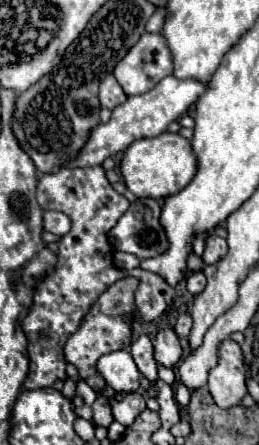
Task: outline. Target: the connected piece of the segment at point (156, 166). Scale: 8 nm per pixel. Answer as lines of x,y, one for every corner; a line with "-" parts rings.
164,132
156,138
140,138
132,142
120,162
120,172
124,176
124,184
140,198
168,198
180,188
188,186
192,176
196,174
196,156
192,152
190,140
180,134

